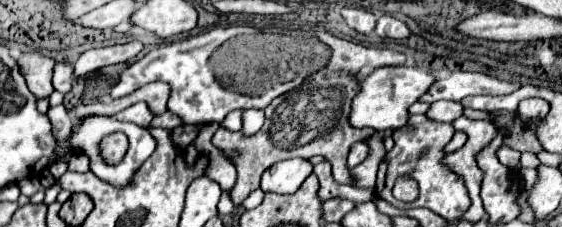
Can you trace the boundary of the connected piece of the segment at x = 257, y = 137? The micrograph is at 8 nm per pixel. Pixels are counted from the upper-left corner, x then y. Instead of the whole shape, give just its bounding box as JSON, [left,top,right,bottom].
[211,75,373,205]

